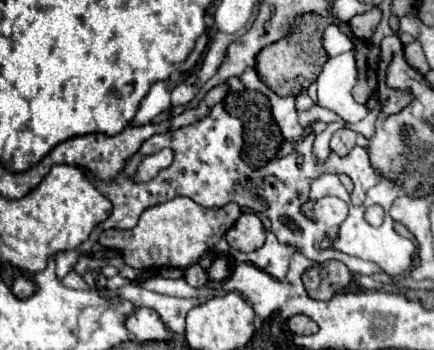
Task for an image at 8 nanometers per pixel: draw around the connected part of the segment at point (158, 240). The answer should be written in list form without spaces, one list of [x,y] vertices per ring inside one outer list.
[[[174,198],[142,212],[140,222],[132,230],[104,230],[98,242],[106,248],[116,248],[124,262],[132,268],[186,268],[196,264],[210,248],[214,236],[224,236],[240,216],[238,204],[222,208],[202,208],[190,198]]]

